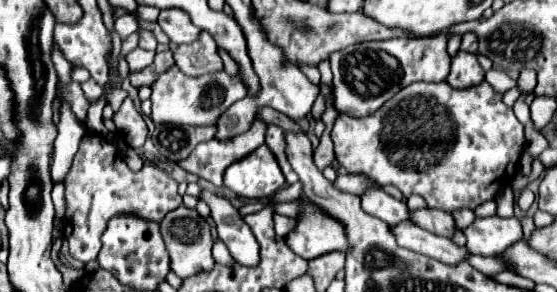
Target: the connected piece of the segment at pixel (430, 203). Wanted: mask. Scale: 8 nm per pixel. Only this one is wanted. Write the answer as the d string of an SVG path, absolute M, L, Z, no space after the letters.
M415 82L403 90L399 90L391 100L387 100L375 114L371 116L363 116L363 118L351 118L347 114L339 114L335 118L335 126L331 130L331 140L335 144L335 156L337 156L337 162L341 166L345 166L347 172L365 172L367 176L371 176L375 182L379 182L381 186L385 184L391 184L395 188L399 188L403 192L405 198L409 198L411 194L419 194L425 198L427 202L427 208L439 208L439 210L445 210L445 212L455 212L455 210L463 210L463 208L469 208L469 210L475 210L477 206L481 206L483 202L489 202L493 200L503 188L507 188L507 184L511 182L511 178L515 176L517 172L517 162L525 150L525 128L523 124L515 118L513 114L513 108L505 106L503 96L499 92L495 92L487 82L483 84L477 84L477 86L471 86L471 88L463 88L463 90L457 90L457 88L451 88L447 82L439 82L439 84L427 84L427 82Z

